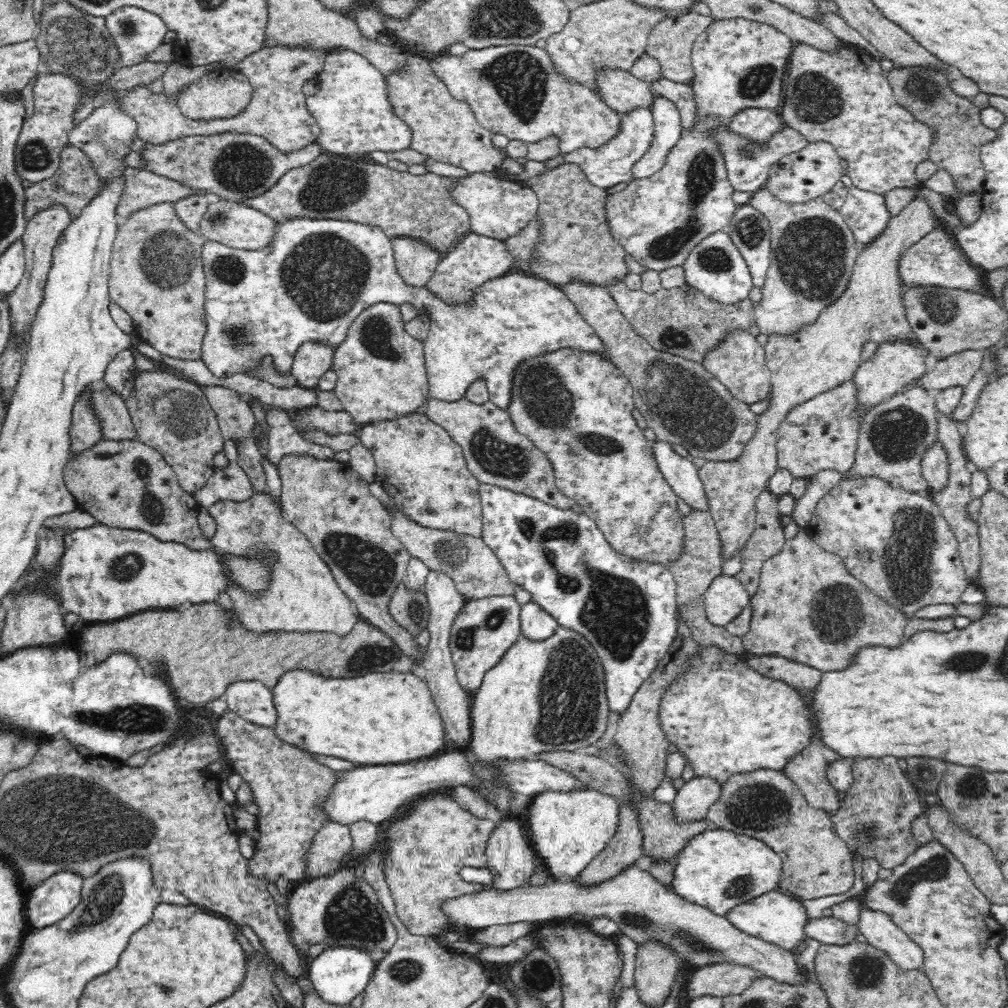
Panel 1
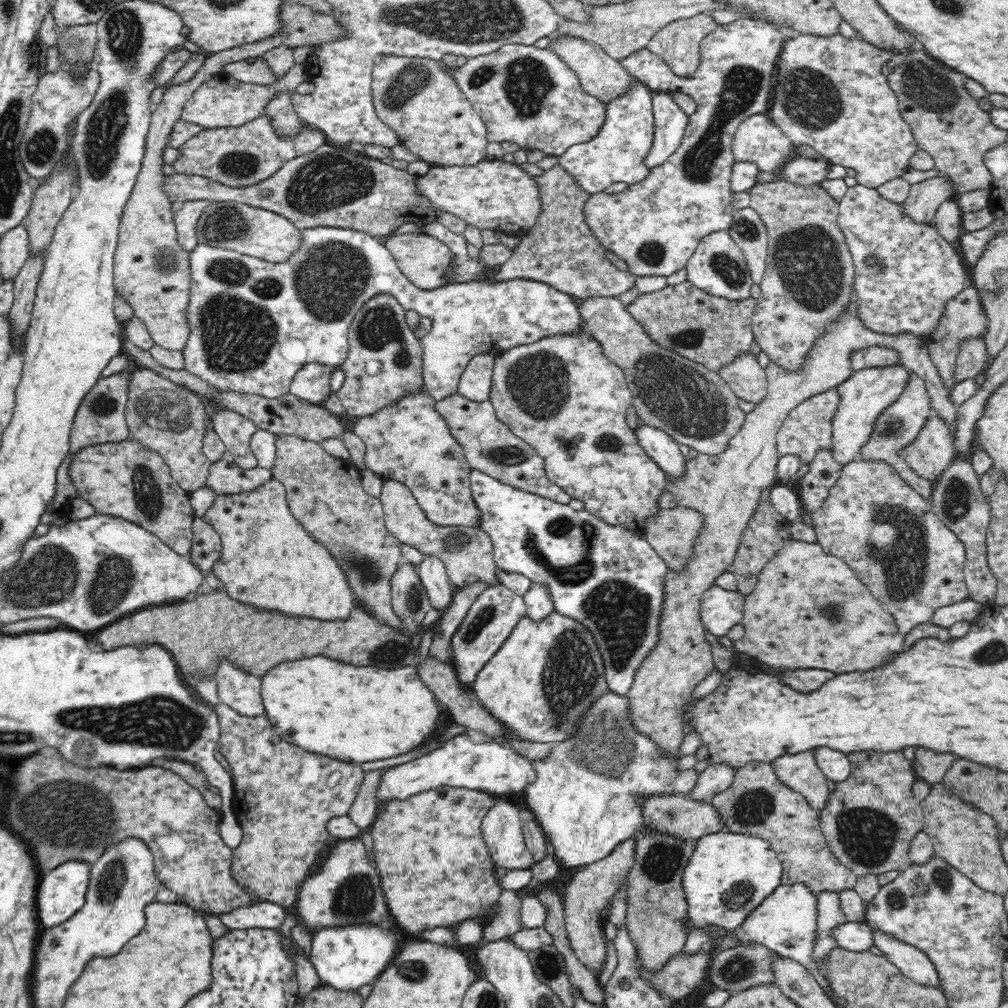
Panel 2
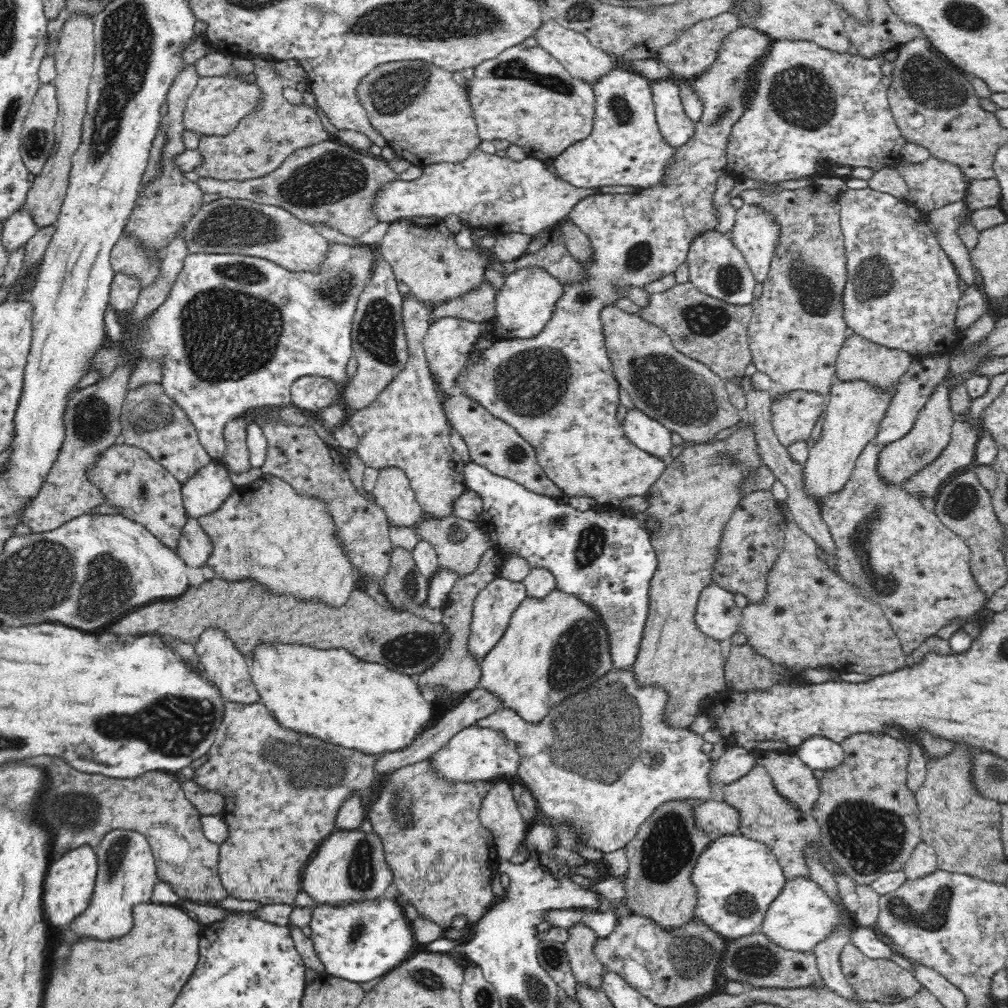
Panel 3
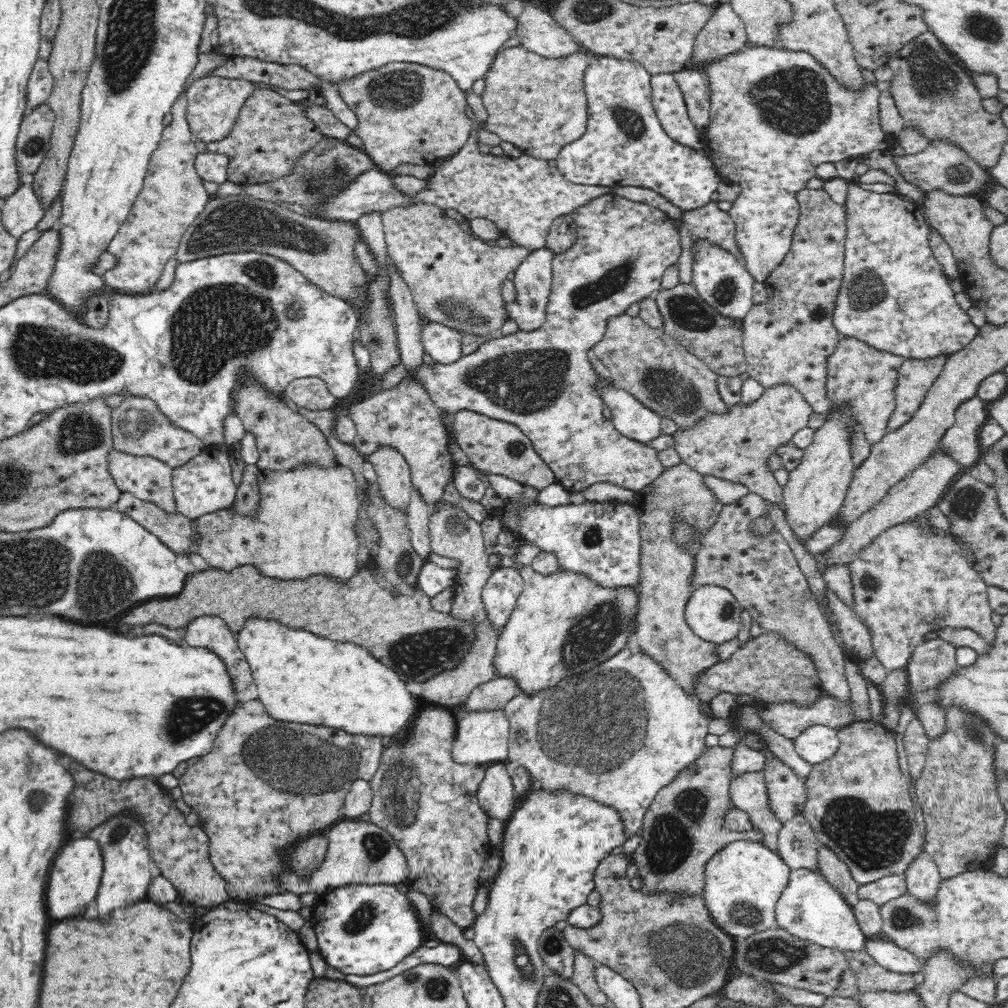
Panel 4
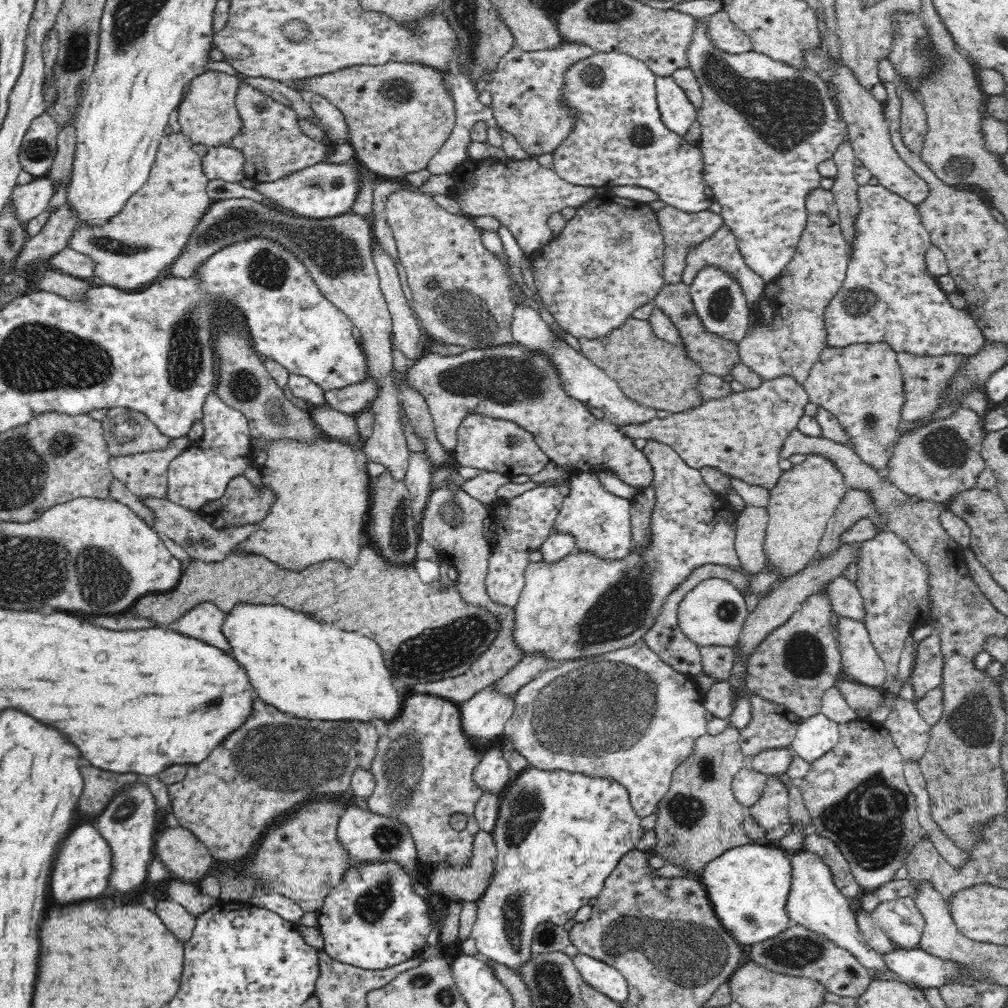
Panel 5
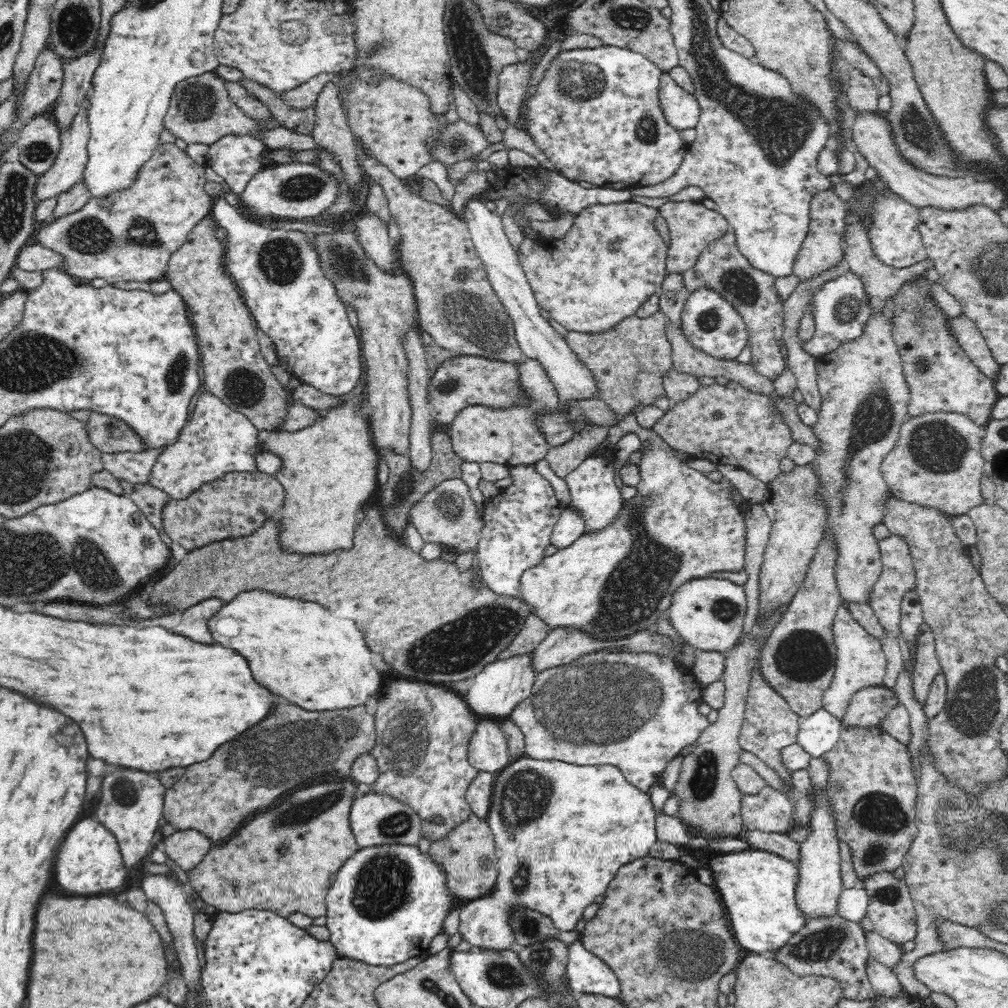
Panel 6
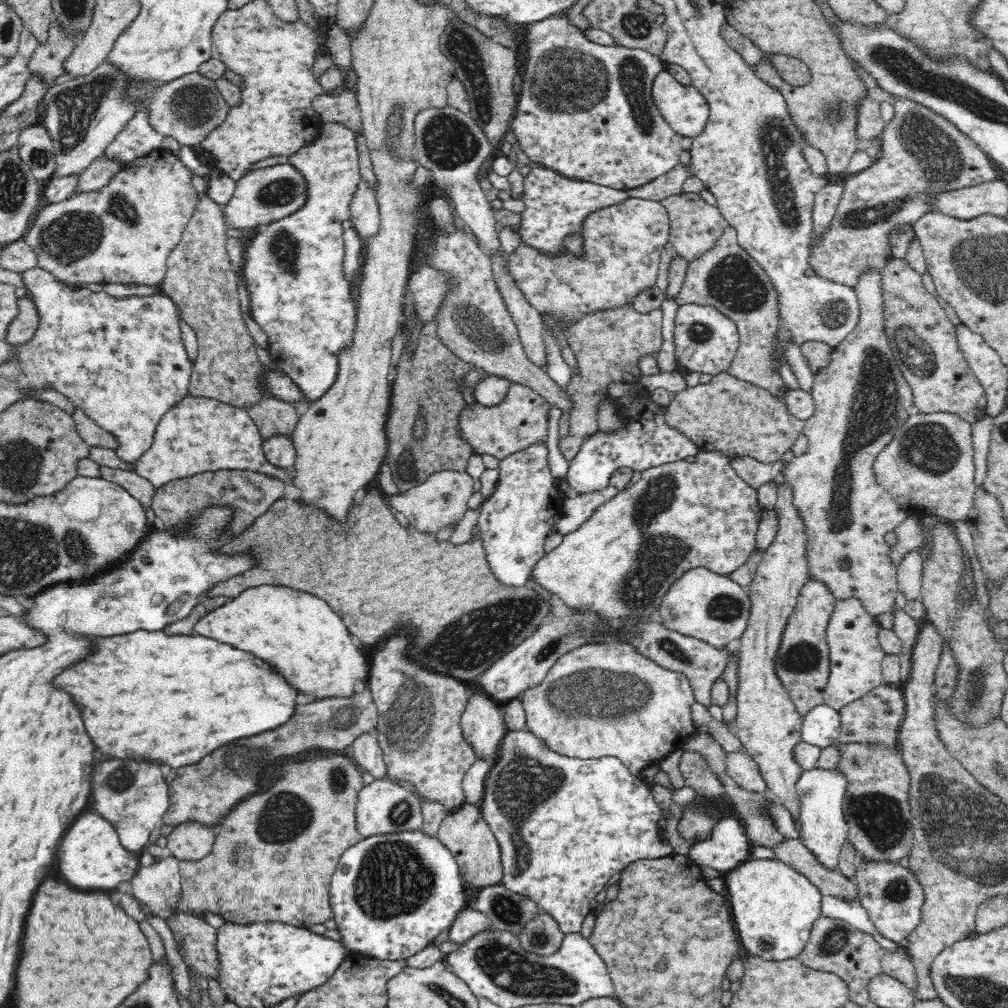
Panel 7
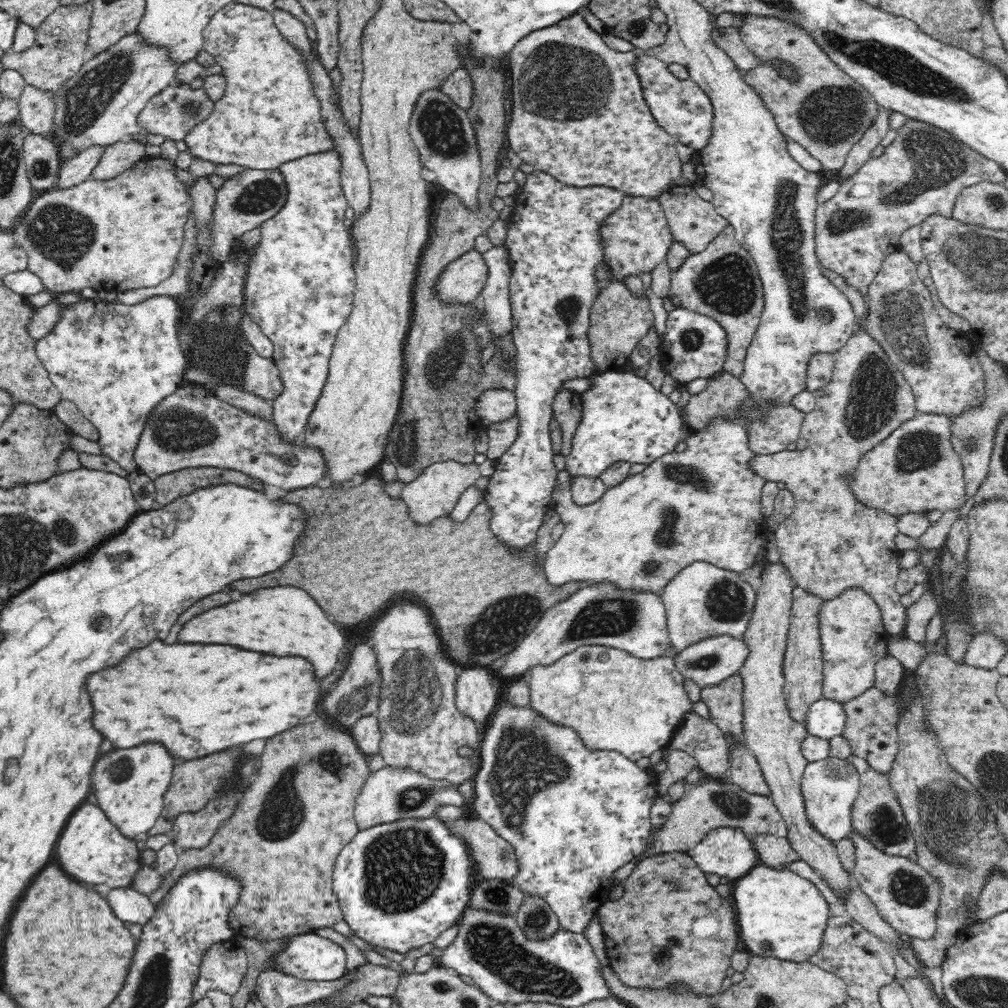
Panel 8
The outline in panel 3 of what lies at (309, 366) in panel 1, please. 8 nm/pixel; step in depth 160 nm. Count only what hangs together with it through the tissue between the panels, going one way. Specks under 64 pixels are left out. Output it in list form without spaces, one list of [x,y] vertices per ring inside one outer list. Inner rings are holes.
[[[300,377],[291,386],[291,402],[315,413],[338,396],[338,386],[326,377]]]

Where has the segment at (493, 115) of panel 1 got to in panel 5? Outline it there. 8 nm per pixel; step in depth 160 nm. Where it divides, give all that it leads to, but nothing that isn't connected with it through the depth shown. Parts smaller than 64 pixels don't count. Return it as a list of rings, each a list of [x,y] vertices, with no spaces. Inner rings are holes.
[[[567,42],[540,52],[530,53],[512,48],[504,54],[496,64],[488,86],[492,93],[489,107],[498,130],[512,133],[529,157],[552,155],[574,126],[573,113],[568,108],[562,108],[558,101],[562,96],[565,72],[573,63],[594,54],[595,51],[590,46]]]

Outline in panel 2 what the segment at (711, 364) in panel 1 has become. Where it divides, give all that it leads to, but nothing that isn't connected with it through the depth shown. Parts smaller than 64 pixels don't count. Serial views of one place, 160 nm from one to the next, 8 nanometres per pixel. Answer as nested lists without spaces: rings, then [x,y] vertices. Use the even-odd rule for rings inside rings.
[[[750,350],[736,354],[732,362],[720,366],[716,372],[742,400],[758,404],[768,392],[767,374]]]

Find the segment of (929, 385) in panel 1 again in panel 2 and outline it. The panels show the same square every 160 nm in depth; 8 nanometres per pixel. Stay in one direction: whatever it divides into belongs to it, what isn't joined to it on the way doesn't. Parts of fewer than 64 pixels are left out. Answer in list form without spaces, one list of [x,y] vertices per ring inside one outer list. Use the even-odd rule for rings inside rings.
[[[970,339],[964,343],[957,356],[954,368],[956,382],[974,379],[986,363],[986,345],[984,339]]]

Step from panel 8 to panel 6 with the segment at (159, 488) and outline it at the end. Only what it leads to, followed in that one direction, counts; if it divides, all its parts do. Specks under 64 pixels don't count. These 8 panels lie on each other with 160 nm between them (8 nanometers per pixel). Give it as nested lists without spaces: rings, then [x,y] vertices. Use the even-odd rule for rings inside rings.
[[[258,470],[225,472],[222,476],[203,482],[198,490],[190,492],[186,498],[171,498],[162,506],[162,527],[174,544],[180,544],[188,552],[228,538],[248,536],[260,529],[266,520],[272,518],[278,507],[282,507],[285,500],[285,489],[274,476]]]

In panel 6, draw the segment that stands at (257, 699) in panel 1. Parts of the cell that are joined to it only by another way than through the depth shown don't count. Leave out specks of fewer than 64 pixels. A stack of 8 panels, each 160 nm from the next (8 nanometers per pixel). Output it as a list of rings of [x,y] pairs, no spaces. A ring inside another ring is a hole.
[[[212,597],[201,600],[198,604],[190,608],[178,609],[164,618],[156,618],[154,622],[144,622],[140,626],[156,626],[163,627],[172,634],[178,634],[194,642],[203,644],[212,644],[213,638],[208,633],[208,620],[224,606],[224,601],[220,598]]]

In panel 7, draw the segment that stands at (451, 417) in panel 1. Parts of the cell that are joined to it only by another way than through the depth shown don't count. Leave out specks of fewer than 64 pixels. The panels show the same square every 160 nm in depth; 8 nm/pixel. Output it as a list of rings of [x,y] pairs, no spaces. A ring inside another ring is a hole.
[[[503,249],[494,251],[490,256],[493,279],[504,304],[516,325],[523,349],[532,362],[541,368],[546,364],[545,340],[539,312],[528,302],[519,290],[509,271],[507,254]],[[511,384],[508,396],[498,406],[488,408],[477,402],[467,404],[467,409],[460,418],[464,437],[474,447],[475,454],[488,453],[500,460],[509,454],[522,450],[534,441],[548,438],[548,416],[551,405],[533,390]]]

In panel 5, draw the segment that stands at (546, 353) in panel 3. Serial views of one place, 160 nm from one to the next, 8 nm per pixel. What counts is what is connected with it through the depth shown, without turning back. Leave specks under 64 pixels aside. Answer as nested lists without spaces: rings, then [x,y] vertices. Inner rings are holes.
[[[608,192],[596,194],[577,208],[556,238],[532,254],[532,273],[536,290],[560,328],[555,334],[558,334],[559,338],[563,338],[566,333],[578,340],[595,339],[622,326],[636,308],[651,302],[664,288],[664,257],[664,237],[656,211],[652,207]],[[513,341],[506,346],[492,346],[486,350],[465,350],[465,352],[446,356],[440,353],[425,352],[425,355],[411,362],[404,370],[392,370],[396,389],[408,385],[424,395],[424,400],[432,413],[435,433],[440,445],[453,453],[456,447],[450,448],[450,440],[457,440],[457,428],[463,418],[469,414],[483,414],[495,419],[508,419],[517,423],[532,433],[536,444],[560,467],[570,467],[568,478],[579,471],[596,472],[609,471],[617,476],[624,484],[642,490],[653,484],[653,468],[645,457],[642,449],[634,445],[634,438],[626,436],[618,426],[608,419],[598,419],[588,410],[588,404],[577,401],[565,394],[558,377],[557,369],[549,362],[548,356],[541,356],[540,352],[532,353],[524,345]],[[366,380],[350,385],[343,389],[336,389],[325,392],[326,404],[324,406],[339,410],[346,414],[355,415],[368,407],[368,404],[377,397],[377,381]]]

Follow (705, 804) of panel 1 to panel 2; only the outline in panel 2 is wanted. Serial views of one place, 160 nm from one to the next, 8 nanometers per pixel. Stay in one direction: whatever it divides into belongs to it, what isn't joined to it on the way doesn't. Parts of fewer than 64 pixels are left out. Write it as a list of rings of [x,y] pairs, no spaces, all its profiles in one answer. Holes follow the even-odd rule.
[[[720,764],[708,766],[706,770],[698,774],[696,784],[685,796],[694,801],[702,801],[702,803],[710,802],[710,798],[715,794],[720,794],[732,784],[735,772],[736,770],[730,766]]]

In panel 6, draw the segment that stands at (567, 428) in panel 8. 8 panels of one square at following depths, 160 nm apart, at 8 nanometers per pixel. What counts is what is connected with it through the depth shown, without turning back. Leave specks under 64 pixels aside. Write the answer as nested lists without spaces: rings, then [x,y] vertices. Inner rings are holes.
[[[659,309],[647,318],[631,314],[599,333],[581,333],[570,327],[563,329],[573,356],[587,368],[595,382],[596,396],[608,406],[613,416],[622,416],[632,407],[648,408],[664,394],[662,378],[673,366],[673,351],[666,334],[669,324],[668,317]],[[584,422],[566,442],[551,446],[545,456],[553,472],[564,479],[607,438],[610,425]]]

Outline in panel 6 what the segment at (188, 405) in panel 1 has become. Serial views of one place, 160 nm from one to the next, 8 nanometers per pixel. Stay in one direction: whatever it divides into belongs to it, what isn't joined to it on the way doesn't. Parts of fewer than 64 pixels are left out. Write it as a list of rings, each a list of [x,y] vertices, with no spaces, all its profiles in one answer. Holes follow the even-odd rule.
[[[90,412],[84,423],[89,441],[102,453],[141,451],[139,438],[122,421]]]

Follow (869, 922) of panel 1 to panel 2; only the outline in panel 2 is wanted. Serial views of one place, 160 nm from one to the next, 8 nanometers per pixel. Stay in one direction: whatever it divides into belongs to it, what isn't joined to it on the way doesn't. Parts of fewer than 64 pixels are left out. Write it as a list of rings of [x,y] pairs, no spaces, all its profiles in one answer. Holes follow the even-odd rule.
[[[872,929],[872,939],[874,939],[873,945],[898,967],[903,976],[918,984],[939,986],[939,977],[934,963],[918,946],[905,940],[898,940],[878,929]]]

